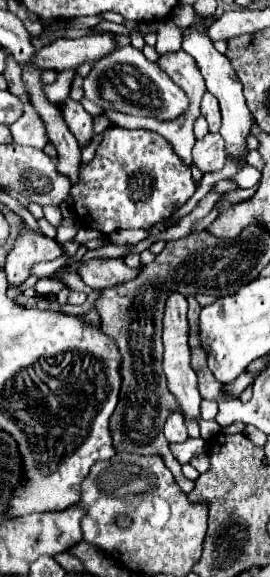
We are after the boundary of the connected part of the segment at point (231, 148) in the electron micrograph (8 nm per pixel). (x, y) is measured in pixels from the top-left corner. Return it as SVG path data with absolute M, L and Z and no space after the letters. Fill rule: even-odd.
M198 16L198 24L196 26L190 26L190 34L184 38L182 42L182 48L196 60L204 80L206 80L206 86L208 86L208 92L214 94L220 102L220 112L222 112L222 128L220 128L220 136L224 138L224 150L226 150L226 158L228 160L234 160L234 162L240 162L244 164L246 162L246 154L248 154L248 148L246 148L246 136L250 134L250 128L254 124L254 118L244 102L244 94L242 94L242 86L240 86L240 80L236 78L236 72L232 70L228 58L220 52L214 50L212 46L212 40L206 36L206 24L202 24L204 18Z

